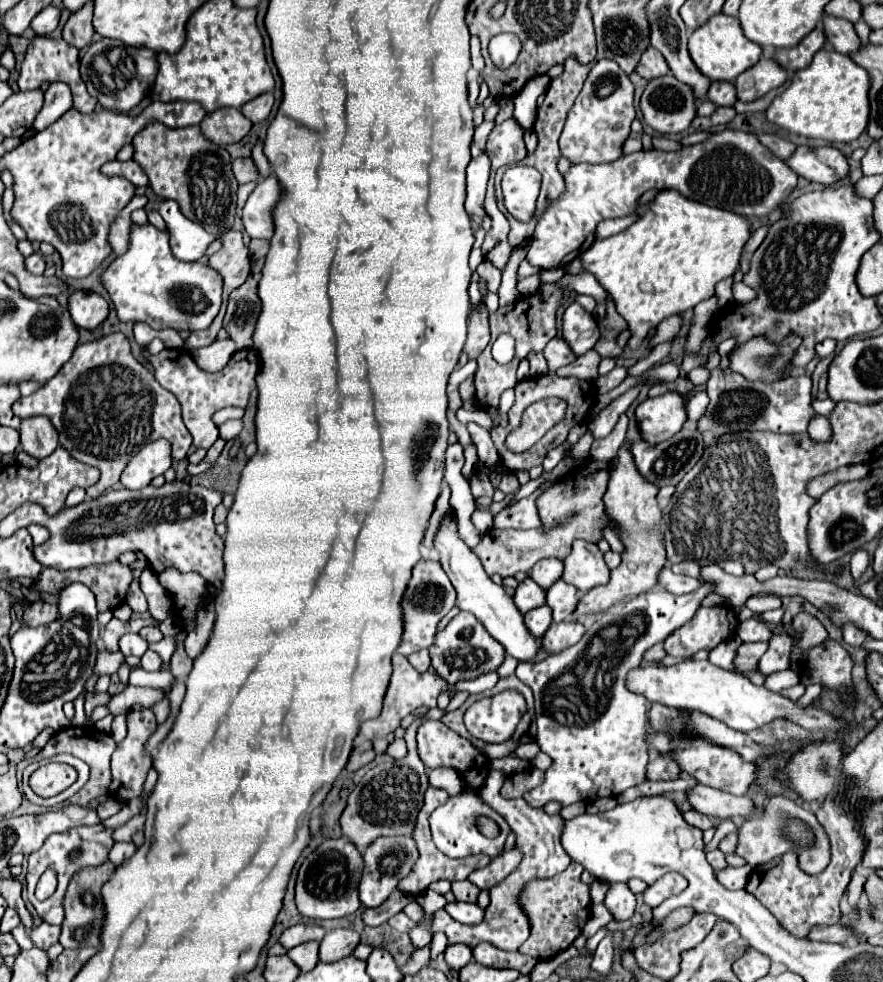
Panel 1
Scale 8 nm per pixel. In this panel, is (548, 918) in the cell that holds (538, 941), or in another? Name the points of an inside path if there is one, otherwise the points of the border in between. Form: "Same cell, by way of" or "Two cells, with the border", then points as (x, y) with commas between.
Same cell, by way of (545, 929)

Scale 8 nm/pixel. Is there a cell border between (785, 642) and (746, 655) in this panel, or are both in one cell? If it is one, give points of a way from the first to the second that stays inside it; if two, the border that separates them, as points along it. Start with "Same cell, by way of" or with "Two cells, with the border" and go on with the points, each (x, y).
Two cells, with the border (756, 671), (757, 662), (761, 659), (761, 656), (763, 656), (763, 654), (765, 654), (765, 652), (767, 652), (767, 650), (769, 649), (768, 642)

